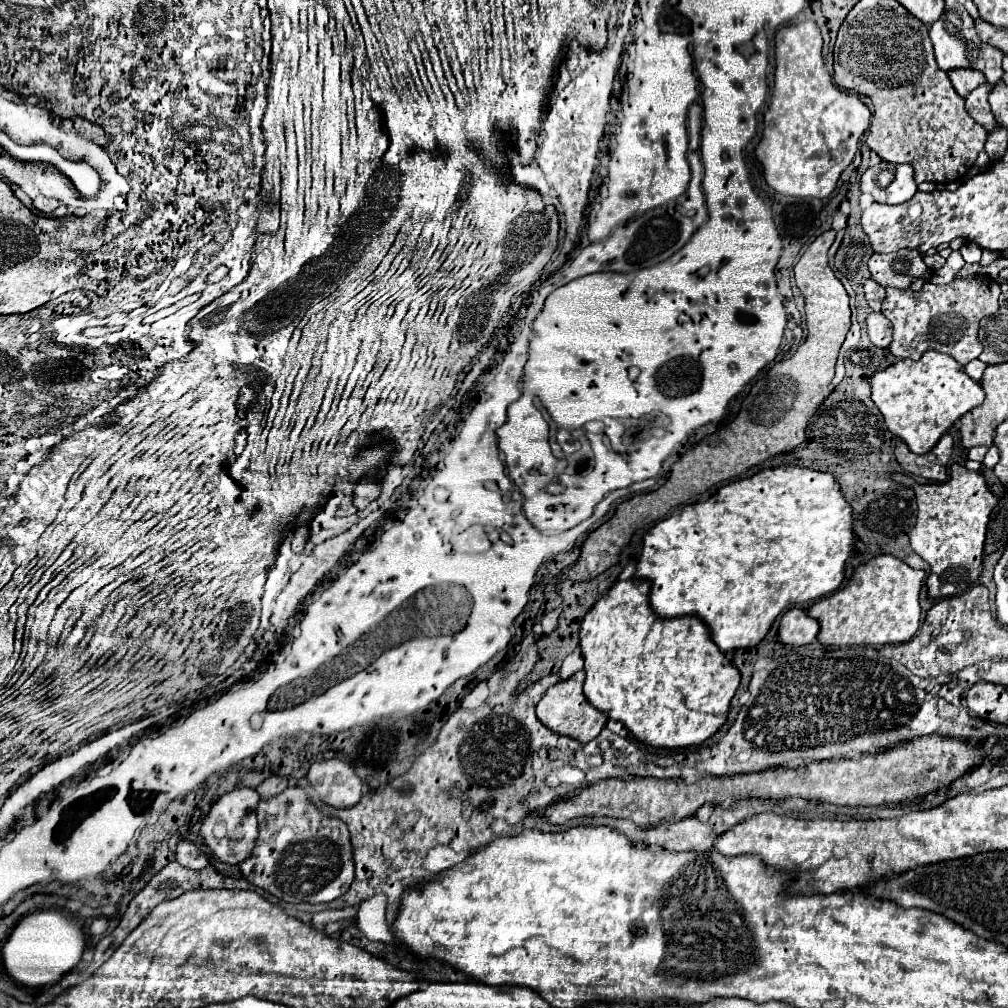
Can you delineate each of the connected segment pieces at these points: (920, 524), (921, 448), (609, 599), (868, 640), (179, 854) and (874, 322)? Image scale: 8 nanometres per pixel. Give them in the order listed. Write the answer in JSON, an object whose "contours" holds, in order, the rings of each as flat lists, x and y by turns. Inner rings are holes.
{"contours":[[[952,464,952,472,946,482,918,484,914,492,918,502,918,518,916,518,914,530,910,532,910,544,912,544,912,550,930,564,930,576,926,580,928,596,936,600,936,598,962,594,970,588,970,584,982,572,982,550,984,550,986,526,990,520,990,512,996,506,996,498,988,490,984,476,980,472,970,472,966,466,960,466,960,464]],[[928,350,920,356,920,360,910,360,910,358,904,358,904,360,898,360,896,364,888,366,886,370,880,370,872,376,870,380,872,384,872,402,878,406,878,410,882,412,884,416,884,422,886,422,886,428,902,438,912,452,916,454,926,454,934,448,934,444,940,440,940,436,960,418,964,416,968,410,980,406,984,402,984,392,982,392,982,386,972,380,966,372,964,372,964,366,958,364,952,356,948,354,942,354,942,352,936,352,936,350]],[[624,580,614,584,606,596,602,596,594,608,584,616,582,620,582,628,580,628,580,648,582,648,582,656,584,656,584,670,586,670,586,682,584,682,584,696,586,700,600,712,604,712,608,718,618,720,624,724,624,728,628,732,634,734,634,738,642,744,648,744,652,748,670,748,670,750,680,750,680,748,690,748,690,746,700,746,704,744,708,738,712,738,724,724,728,718,728,710,730,710,730,702,740,686,740,672,734,668,734,664,720,652,720,648,716,648,714,640,710,638,710,630,706,628,706,624,702,620,696,620,694,616,684,616,684,618,670,618,670,620,662,620,658,618,648,602,648,592,650,592,650,584,646,580]],[[880,554,860,564,842,590,836,590,834,596,826,596,808,608,808,614,820,622,818,642,822,646,864,644,874,647,908,642,922,624,918,594,924,576,924,570,910,568,890,554]],[[180,842,178,844,178,848,176,848,176,862,186,866,186,868,190,868,190,870,202,870,202,868,208,866,206,854,198,846,194,846,190,842]],[[868,314,866,318,866,324,868,324,868,338,874,346,878,348,888,348,890,346,890,340,892,340,892,324,888,318,884,318,882,314]]]}

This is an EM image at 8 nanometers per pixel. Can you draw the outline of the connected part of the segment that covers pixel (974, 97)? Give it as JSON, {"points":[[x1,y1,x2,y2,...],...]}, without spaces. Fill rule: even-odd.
{"points":[[984,84,974,92,970,92,966,96,966,110,982,128,990,132,996,126,996,118,992,116,992,110,988,104,988,92,990,92,990,84]]}

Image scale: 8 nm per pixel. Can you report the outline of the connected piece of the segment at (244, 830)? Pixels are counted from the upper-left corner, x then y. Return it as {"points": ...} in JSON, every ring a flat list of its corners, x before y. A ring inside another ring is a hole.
{"points":[[236,788,228,794,224,794,208,812,208,816,202,822,200,836,204,846,210,850,210,854,224,864,236,866,244,858,250,856,254,842,258,838,258,820,256,820,256,806,260,802,260,796,252,788]]}

